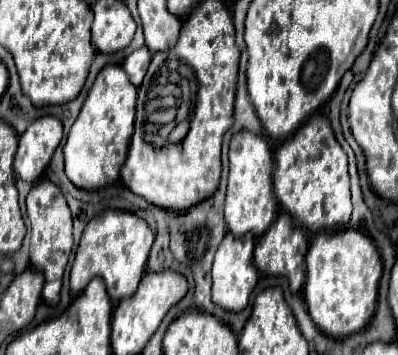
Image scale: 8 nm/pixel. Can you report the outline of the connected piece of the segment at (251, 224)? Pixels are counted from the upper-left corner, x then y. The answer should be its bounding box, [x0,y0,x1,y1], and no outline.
[224,131,278,237]

